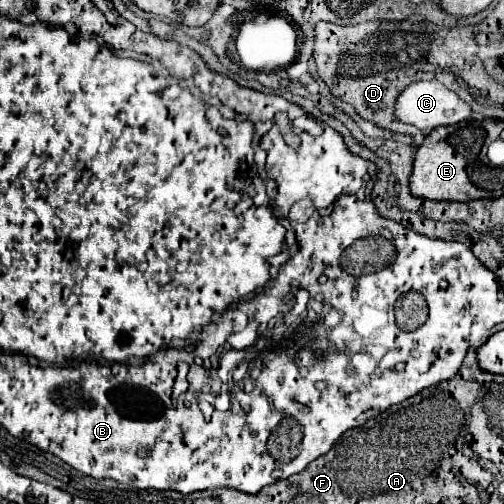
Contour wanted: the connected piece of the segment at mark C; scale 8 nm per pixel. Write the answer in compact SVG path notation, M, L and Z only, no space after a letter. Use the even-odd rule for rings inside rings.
M417 81L411 83L399 97L397 97L397 105L395 105L395 115L403 121L403 123L411 123L417 125L421 131L429 131L435 129L439 125L455 125L459 121L469 119L471 115L471 107L451 89L447 89L443 83L439 81Z

